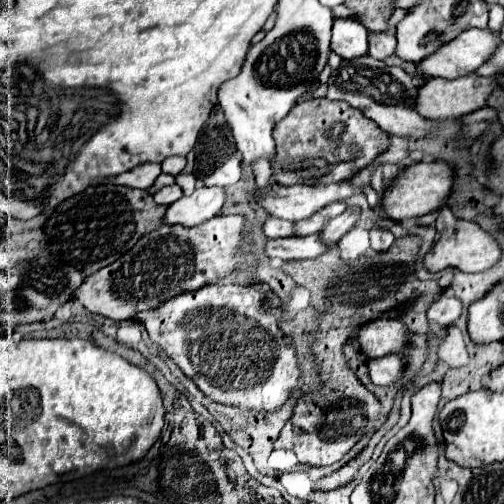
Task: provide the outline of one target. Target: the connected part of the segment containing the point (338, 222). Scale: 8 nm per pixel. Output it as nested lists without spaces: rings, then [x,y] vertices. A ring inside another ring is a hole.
[[[347,208],[341,216],[333,218],[333,220],[327,224],[327,228],[323,228],[321,238],[327,240],[327,244],[341,240],[341,236],[345,236],[345,234],[357,224],[359,216],[361,216],[361,210],[359,210],[359,208]]]

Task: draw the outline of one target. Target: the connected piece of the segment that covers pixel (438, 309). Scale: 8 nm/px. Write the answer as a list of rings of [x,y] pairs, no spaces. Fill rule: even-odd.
[[[439,296],[427,310],[427,320],[431,324],[437,324],[439,328],[447,328],[461,316],[461,312],[463,312],[461,300],[457,300],[455,296]]]

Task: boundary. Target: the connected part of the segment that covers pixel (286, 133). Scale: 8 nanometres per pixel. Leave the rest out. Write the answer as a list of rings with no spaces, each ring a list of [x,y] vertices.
[[[313,98],[301,104],[295,104],[291,112],[275,126],[275,146],[277,146],[277,162],[281,168],[275,168],[277,182],[283,186],[293,184],[329,184],[353,178],[359,170],[367,168],[375,158],[379,158],[389,148],[389,136],[383,132],[373,120],[369,120],[357,108],[351,108],[345,102]]]

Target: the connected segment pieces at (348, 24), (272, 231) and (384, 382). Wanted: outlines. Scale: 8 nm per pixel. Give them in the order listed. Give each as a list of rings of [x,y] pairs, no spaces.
[[[351,18],[335,20],[333,24],[333,36],[331,36],[331,50],[337,52],[343,60],[361,58],[369,50],[367,30],[363,24]]]
[[[269,218],[263,224],[263,232],[269,238],[293,238],[295,234],[295,224],[289,220],[281,220],[281,218]]]
[[[399,354],[369,360],[367,366],[369,366],[369,376],[373,384],[379,384],[379,386],[393,386],[401,382],[405,374],[405,358]]]

